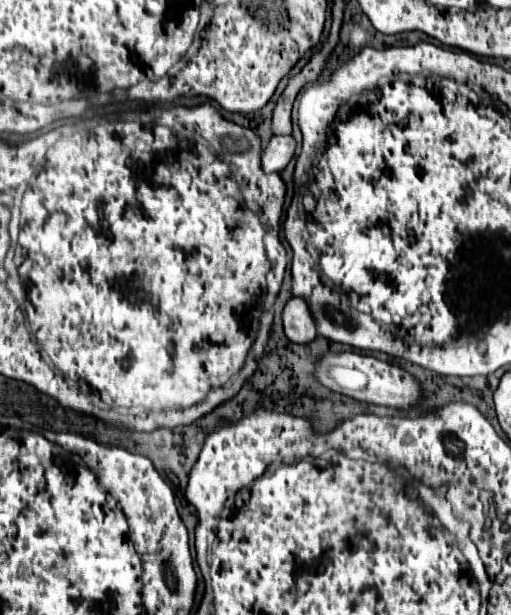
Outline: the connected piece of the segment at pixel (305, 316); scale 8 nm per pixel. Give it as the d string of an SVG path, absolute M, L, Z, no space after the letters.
M292 297L282 313L286 337L294 343L310 343L318 337L316 321L304 297Z

